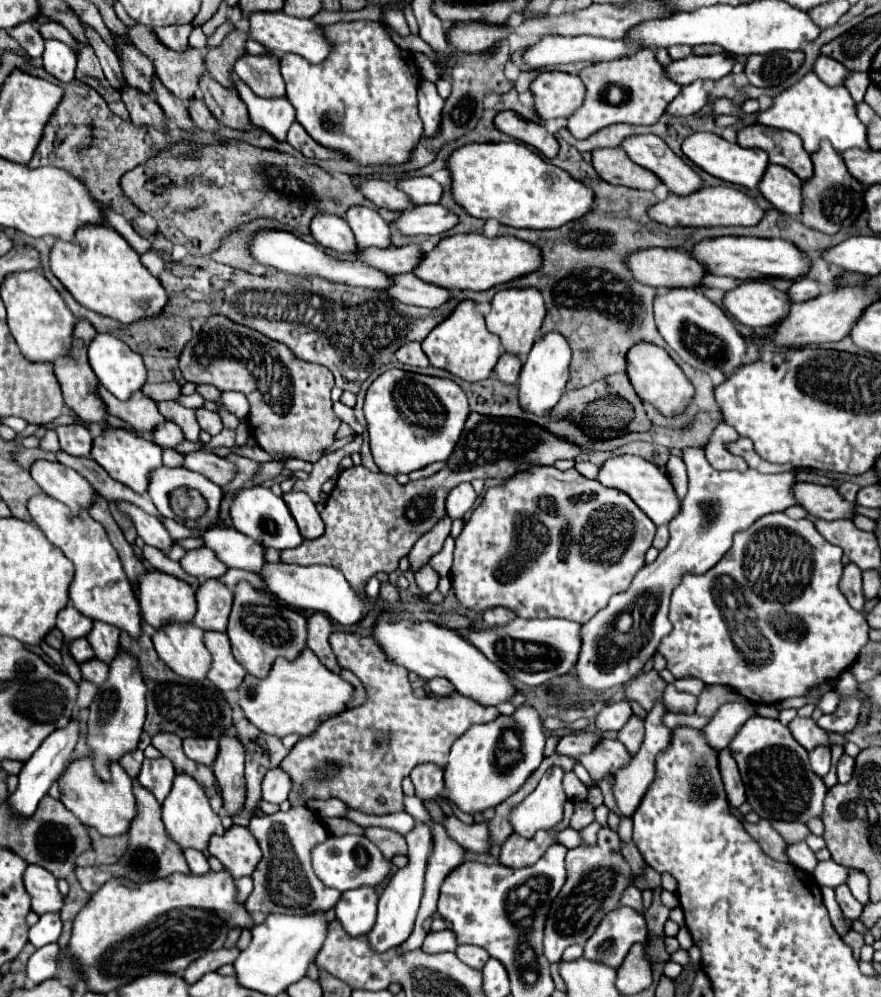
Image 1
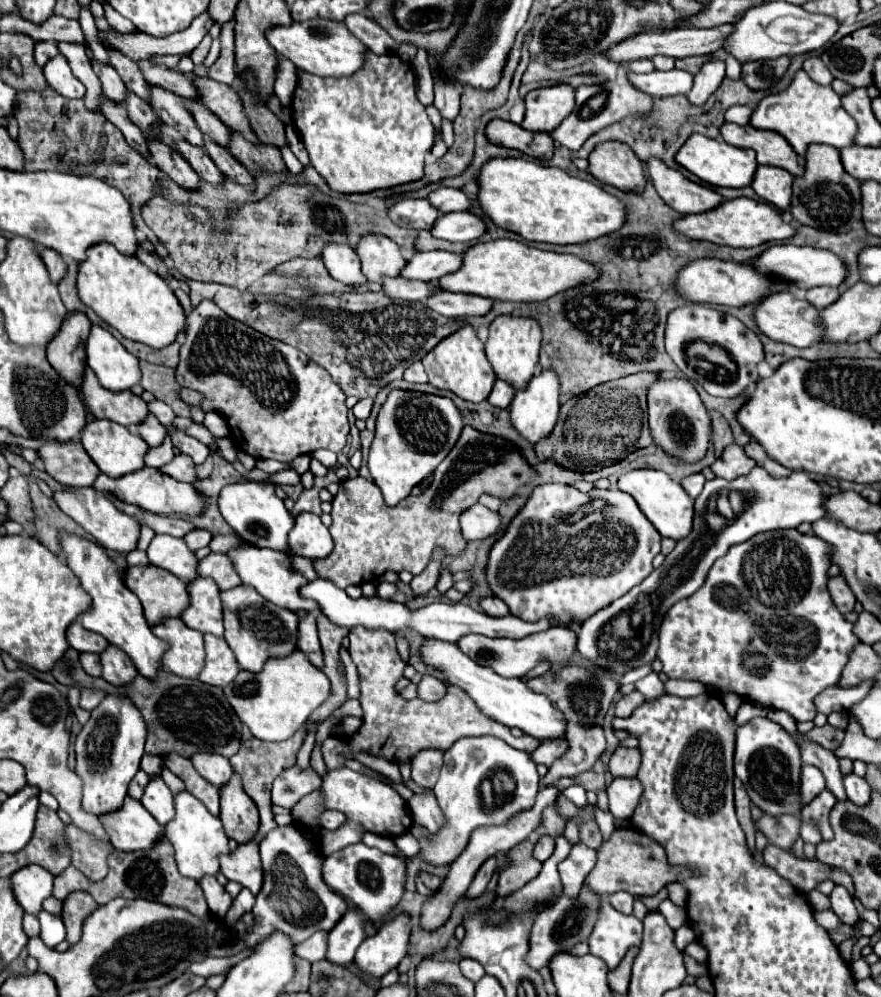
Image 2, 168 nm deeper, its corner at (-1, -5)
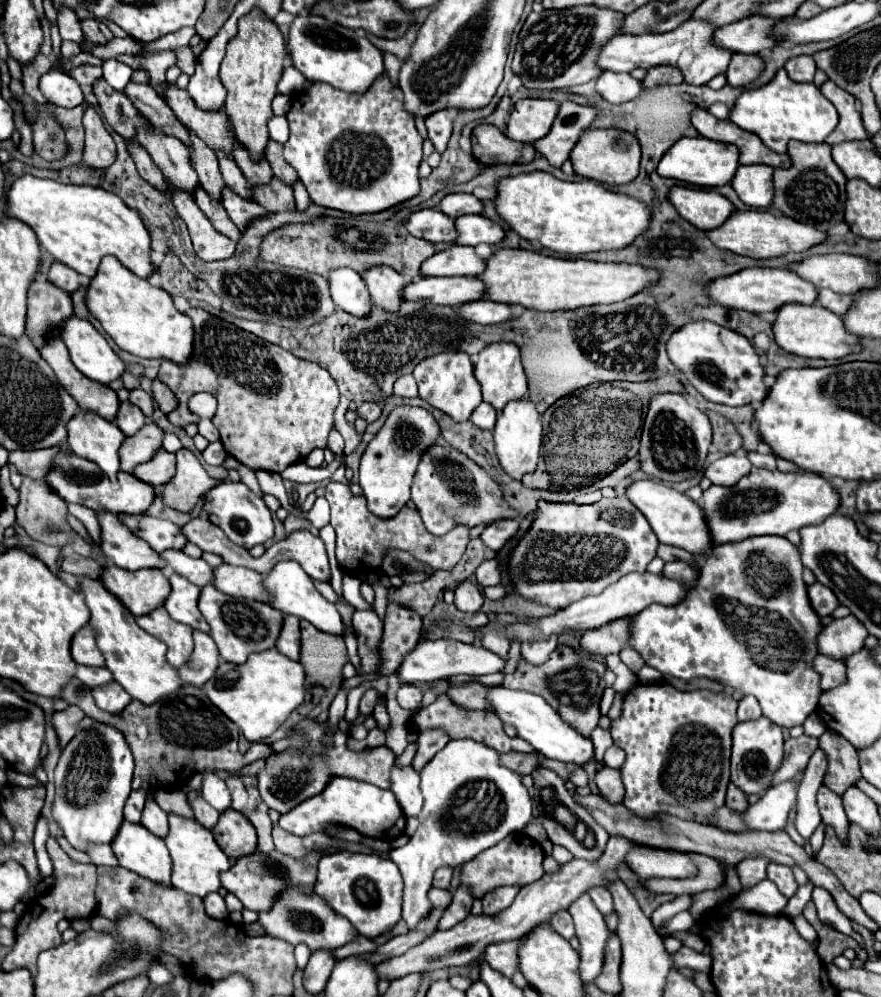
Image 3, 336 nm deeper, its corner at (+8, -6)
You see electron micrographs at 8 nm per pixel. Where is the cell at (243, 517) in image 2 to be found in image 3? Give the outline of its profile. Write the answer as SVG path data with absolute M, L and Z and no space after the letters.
M220 482L212 490L204 494L204 512L208 514L208 520L216 524L218 528L224 530L224 534L238 546L242 548L252 548L256 544L264 544L274 536L274 522L272 514L266 508L264 500L258 498L248 490L246 484L242 482Z

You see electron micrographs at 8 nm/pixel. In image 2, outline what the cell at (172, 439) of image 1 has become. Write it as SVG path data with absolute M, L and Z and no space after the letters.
M149 415L139 427L137 427L137 433L145 439L145 443L149 447L159 447L165 439L165 427L161 427L161 423L157 423L157 419L153 419L153 415Z

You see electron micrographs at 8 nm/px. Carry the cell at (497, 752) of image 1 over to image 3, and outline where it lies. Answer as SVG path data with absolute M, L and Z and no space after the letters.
M450 740L446 748L442 748L420 772L420 790L424 796L424 806L418 814L420 826L410 838L410 842L402 848L390 852L392 862L400 868L404 878L404 904L402 904L402 918L410 930L416 930L420 920L428 918L432 912L432 902L428 900L428 892L432 888L434 872L440 866L460 866L464 862L474 860L480 852L492 848L512 832L522 832L524 826L532 820L532 800L528 790L522 786L522 776L514 774L512 770L496 764L498 752L476 744L474 740Z

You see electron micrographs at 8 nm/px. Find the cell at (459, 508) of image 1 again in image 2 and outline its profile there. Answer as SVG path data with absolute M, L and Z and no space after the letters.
M479 503L465 509L459 515L459 523L465 541L479 541L499 531L499 515L487 507L481 507Z

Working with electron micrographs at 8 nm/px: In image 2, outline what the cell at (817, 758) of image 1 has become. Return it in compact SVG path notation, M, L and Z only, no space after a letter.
M803 765L801 771L801 795L805 797L805 803L813 801L821 791L825 789L825 777L821 775L821 769Z

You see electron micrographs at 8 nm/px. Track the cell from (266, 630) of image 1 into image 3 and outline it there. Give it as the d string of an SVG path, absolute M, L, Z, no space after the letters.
M214 586L202 588L198 598L198 608L206 622L210 624L210 636L218 646L218 652L222 660L232 664L242 664L248 654L268 650L276 644L276 638L280 636L280 624L282 624L282 612L272 608L270 604L260 604L254 600L234 598L228 596Z

